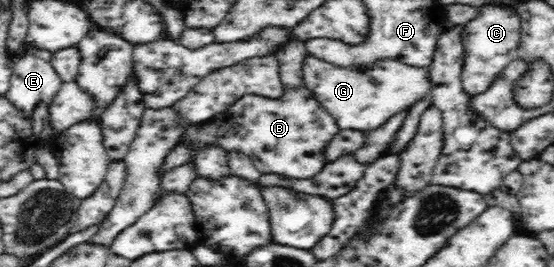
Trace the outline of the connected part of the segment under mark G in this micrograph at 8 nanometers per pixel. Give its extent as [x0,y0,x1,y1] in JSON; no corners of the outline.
[301,54,431,130]

